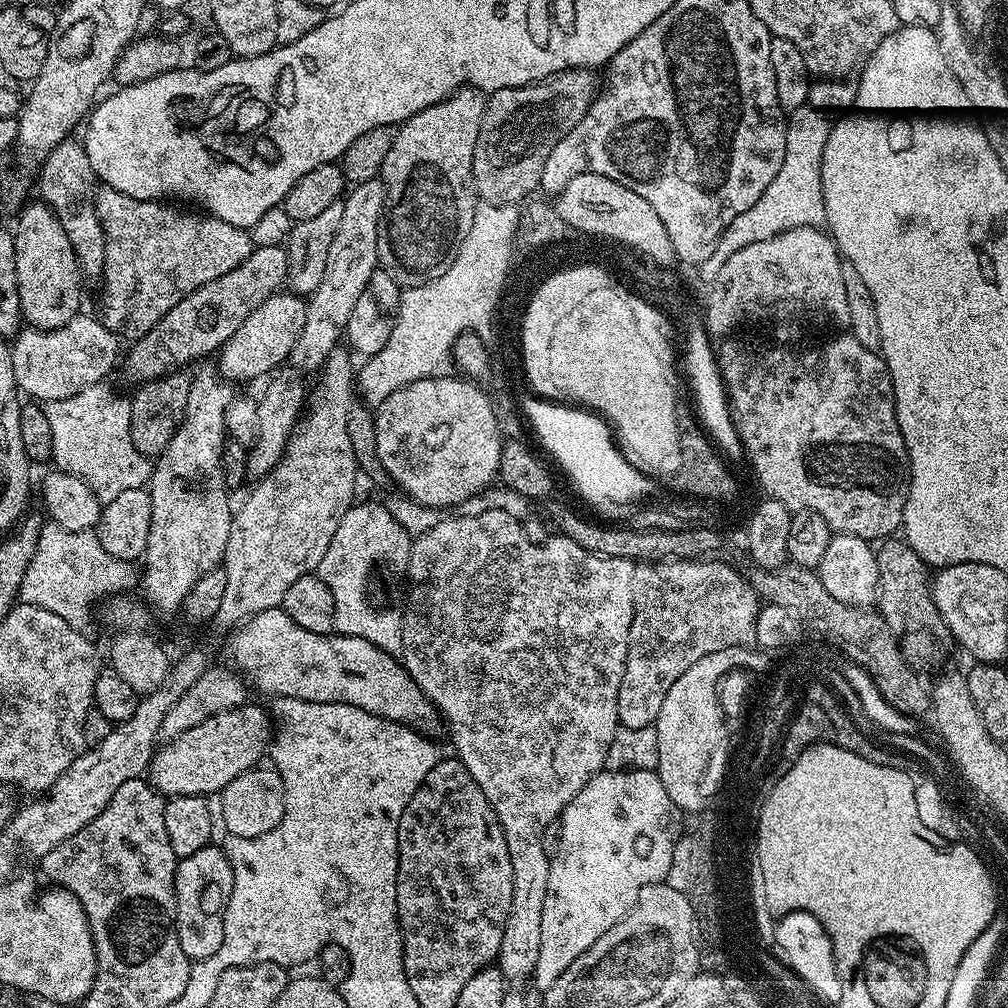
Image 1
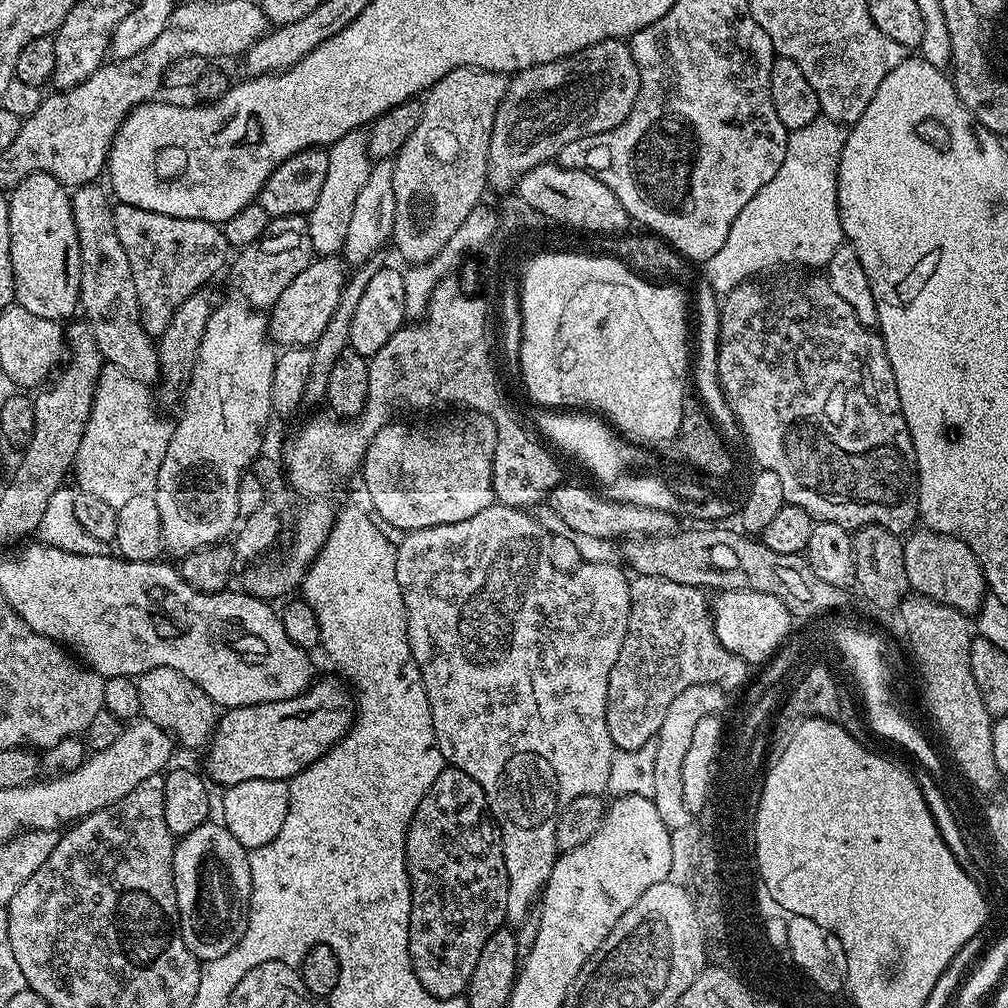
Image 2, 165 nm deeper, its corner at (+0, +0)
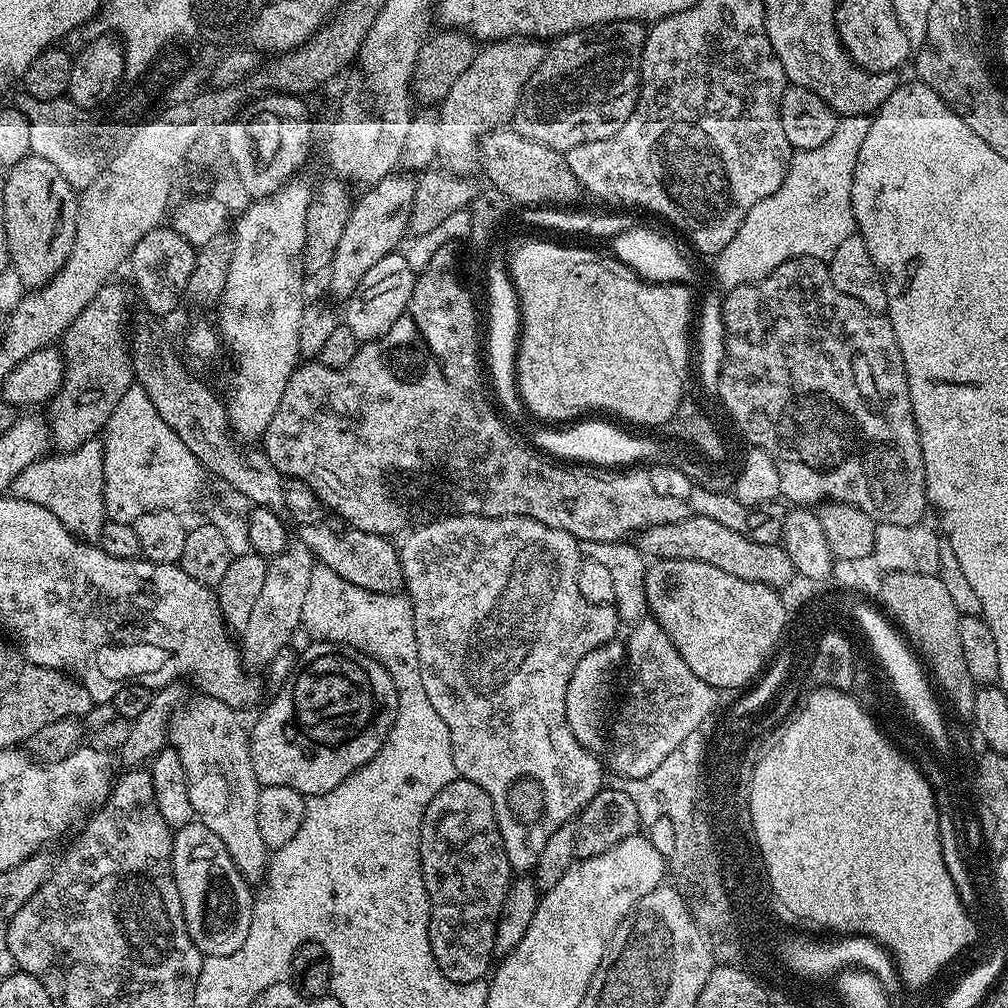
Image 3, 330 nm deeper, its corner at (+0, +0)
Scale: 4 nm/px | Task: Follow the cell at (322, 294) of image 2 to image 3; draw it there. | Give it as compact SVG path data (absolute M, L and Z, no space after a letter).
M393 174L382 178L363 193L364 197L361 200L359 197L353 203L352 213L346 222L346 230L342 230L342 239L338 242L332 267L327 273L328 284L332 287L333 294L337 296L337 301L343 302L350 294L354 294L358 282L362 282L362 274L366 274L366 270L371 270L377 264L378 258L401 247L408 229L416 182L411 175L408 175L409 177L400 175Z

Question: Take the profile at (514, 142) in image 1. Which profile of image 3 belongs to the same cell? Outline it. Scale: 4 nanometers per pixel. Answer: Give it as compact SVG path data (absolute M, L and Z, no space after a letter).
M615 20L595 30L555 37L545 51L542 66L530 74L522 90L511 127L565 154L574 146L602 142L602 138L618 134L640 98L640 63L647 37L639 20Z

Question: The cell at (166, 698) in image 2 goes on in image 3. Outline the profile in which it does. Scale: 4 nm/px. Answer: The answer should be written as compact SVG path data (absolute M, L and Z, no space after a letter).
M200 694L197 697L197 700L189 699L173 715L168 725L168 740L170 746L178 750L178 758L182 758L196 820L222 838L222 846L226 846L241 876L249 885L256 886L265 879L270 850L258 831L258 794L262 786L250 762L250 732L236 717L239 716L237 709L212 696Z

